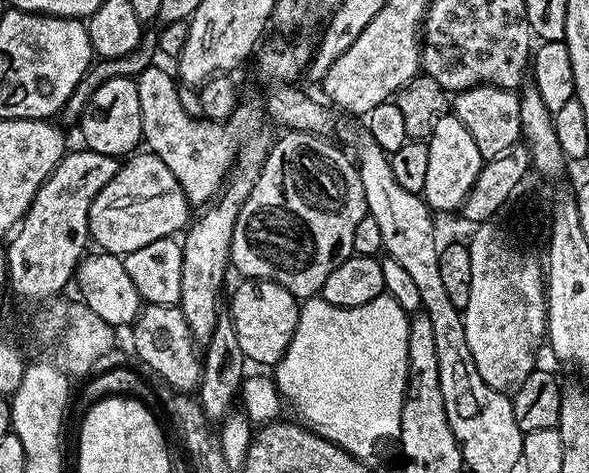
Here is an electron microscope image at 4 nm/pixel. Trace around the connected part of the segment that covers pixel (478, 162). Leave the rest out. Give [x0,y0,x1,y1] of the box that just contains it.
[422,112,484,212]

